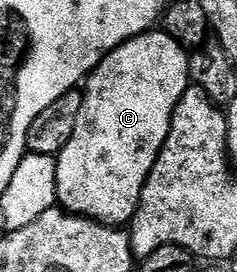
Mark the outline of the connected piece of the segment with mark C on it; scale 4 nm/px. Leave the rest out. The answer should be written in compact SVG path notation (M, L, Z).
M153 30L143 32L140 36L135 36L126 41L122 46L118 46L114 51L105 56L104 61L92 71L92 75L87 77L86 85L83 89L84 101L82 102L82 114L78 114L78 126L74 126L74 134L70 134L70 142L60 151L56 162L56 198L59 207L66 212L71 212L73 216L86 216L90 220L99 220L102 224L113 226L124 226L132 221L134 214L140 205L142 190L150 170L154 170L154 162L158 154L164 149L166 138L170 134L170 122L182 94L190 86L188 75L189 49L174 39L171 34L163 30Z

